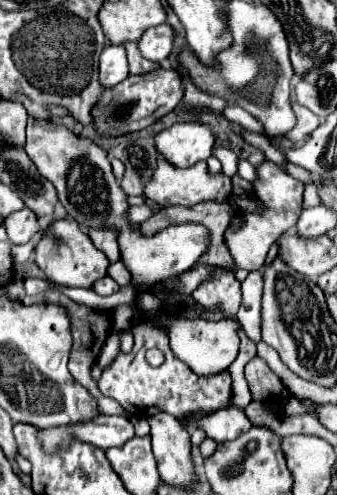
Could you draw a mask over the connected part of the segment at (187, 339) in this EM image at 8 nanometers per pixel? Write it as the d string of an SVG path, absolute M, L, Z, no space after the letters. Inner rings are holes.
M174 318L174 320L166 320L166 324L170 328L170 346L174 350L174 354L184 360L194 372L198 374L214 374L214 372L222 372L226 370L234 358L238 356L238 348L240 348L240 322L236 318L224 318L218 322L212 320L182 320L182 318Z

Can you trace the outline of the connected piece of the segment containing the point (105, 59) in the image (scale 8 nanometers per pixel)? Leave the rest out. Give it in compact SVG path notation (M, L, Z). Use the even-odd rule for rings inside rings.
M106 46L100 54L100 84L104 88L114 88L128 76L126 68L126 50L124 46Z

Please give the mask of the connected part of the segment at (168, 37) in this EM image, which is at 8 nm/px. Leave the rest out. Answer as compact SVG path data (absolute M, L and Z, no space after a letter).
M168 24L146 28L138 40L138 50L146 60L162 62L164 58L168 58L172 50L172 38L174 32Z

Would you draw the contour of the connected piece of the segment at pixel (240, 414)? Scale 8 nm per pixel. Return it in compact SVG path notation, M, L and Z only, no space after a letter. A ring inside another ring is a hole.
M230 406L212 412L206 420L202 420L200 426L206 430L206 436L214 438L216 442L226 442L236 440L240 434L248 432L252 428L252 422L244 410Z

